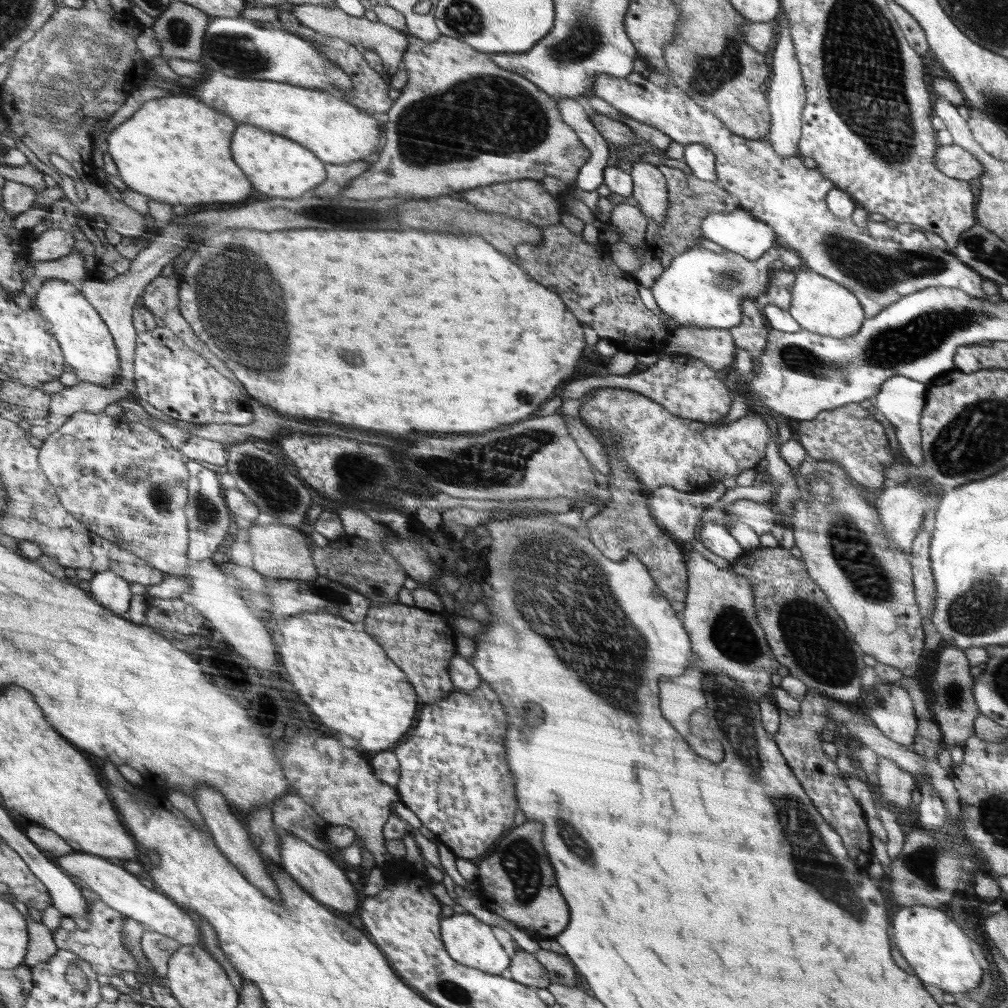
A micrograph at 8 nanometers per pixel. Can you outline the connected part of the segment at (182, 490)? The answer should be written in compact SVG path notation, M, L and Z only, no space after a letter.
M79 412L60 430L52 433L52 436L48 440L45 440L40 447L42 468L45 469L46 475L57 488L65 507L71 513L74 513L74 516L78 520L82 521L90 530L97 532L100 536L106 537L108 540L138 553L138 556L147 560L151 566L162 570L162 572L164 571L168 575L176 575L182 578L184 575L189 574L190 525L186 508L190 500L189 480L192 476L189 470L189 463L186 463L186 460L184 460L184 454L182 454L181 450L176 450L168 438L164 438L154 427L142 424L141 422L134 422L133 420L126 420L126 417L123 415L110 416L105 412Z

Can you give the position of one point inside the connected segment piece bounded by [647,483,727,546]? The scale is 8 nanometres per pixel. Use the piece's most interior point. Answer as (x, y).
(678, 512)

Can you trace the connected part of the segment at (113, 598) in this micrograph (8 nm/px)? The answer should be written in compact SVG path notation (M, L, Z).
M112 570L99 572L92 580L94 596L108 606L114 613L128 616L134 592L130 588L130 581Z

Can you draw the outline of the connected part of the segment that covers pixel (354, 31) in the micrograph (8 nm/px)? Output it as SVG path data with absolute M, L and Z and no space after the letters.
M300 3L293 6L291 13L296 16L306 28L315 30L322 36L330 38L341 38L354 46L363 47L364 50L372 50L376 52L382 60L384 70L392 77L398 68L402 65L402 57L405 53L408 41L404 31L386 26L380 21L373 22L366 17L350 16L338 6L330 8L329 6L318 6L317 4Z

